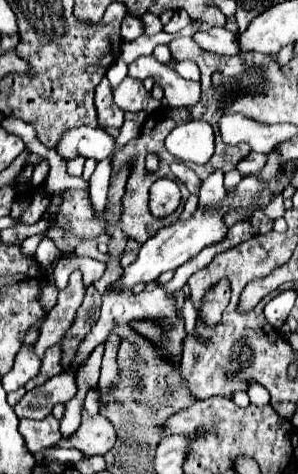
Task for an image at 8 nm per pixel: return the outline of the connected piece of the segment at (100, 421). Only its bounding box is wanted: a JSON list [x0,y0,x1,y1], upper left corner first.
[55,410,115,456]

